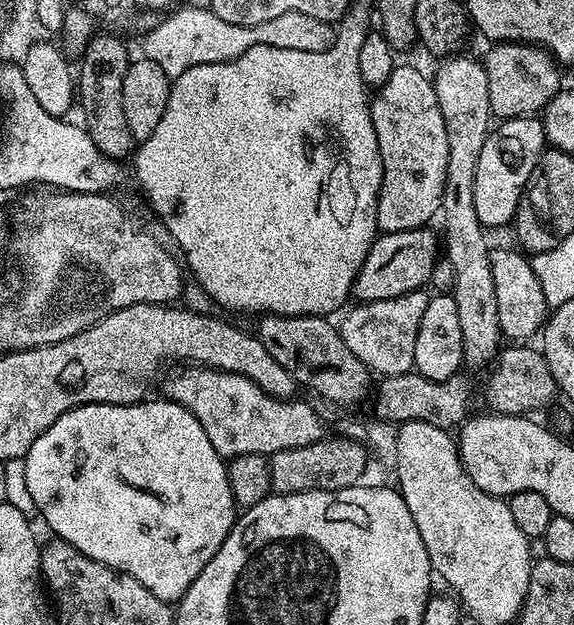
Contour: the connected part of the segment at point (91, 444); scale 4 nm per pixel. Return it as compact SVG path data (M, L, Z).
M151 401L133 402L129 406L94 402L88 406L78 406L65 412L44 434L37 436L37 440L33 440L26 458L23 459L25 481L29 487L29 496L33 496L33 504L38 517L41 516L47 521L48 528L52 530L50 533L54 537L62 538L63 541L73 544L73 548L85 552L85 556L89 556L109 568L133 576L141 584L145 584L145 588L149 588L149 592L153 592L153 596L157 596L161 601L175 604L187 591L189 584L193 584L193 580L197 580L197 576L201 576L201 568L205 568L205 564L209 564L209 560L213 560L217 548L221 548L221 544L225 544L225 536L229 536L229 532L235 526L237 507L233 500L233 492L229 488L227 462L215 451L213 444L209 444L209 436L205 436L205 428L201 428L201 424L197 424L197 416L193 416L193 412L189 412L176 402Z

